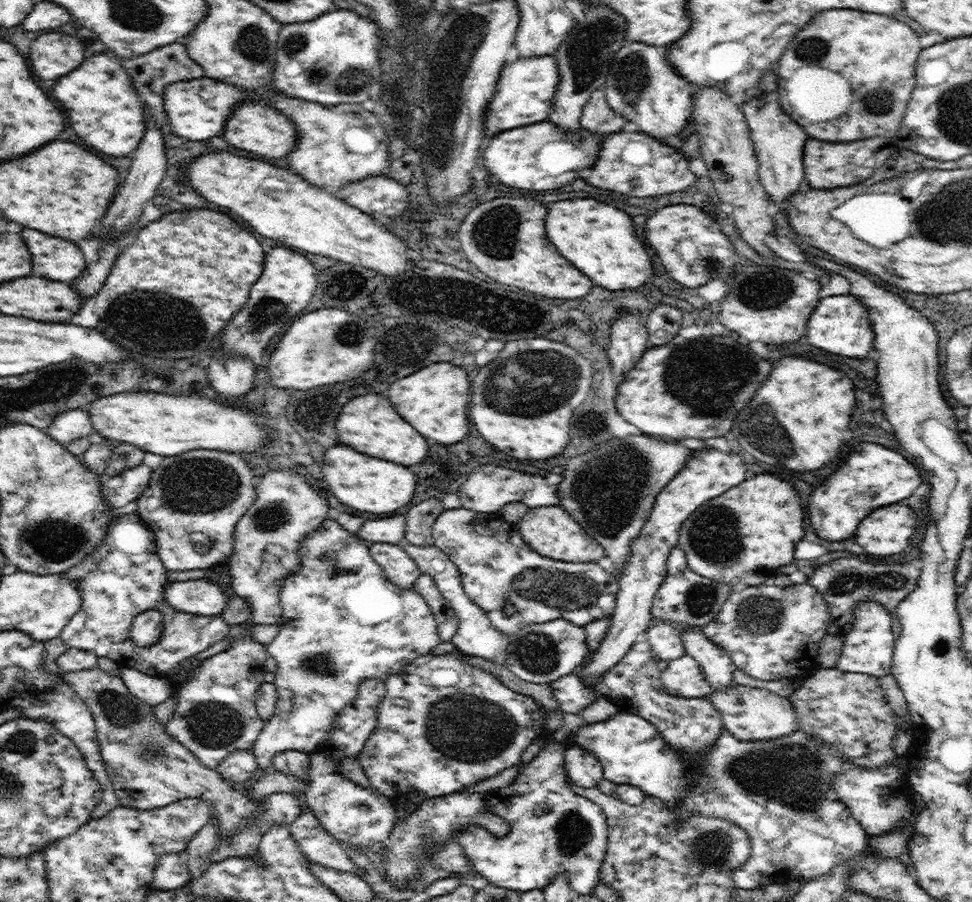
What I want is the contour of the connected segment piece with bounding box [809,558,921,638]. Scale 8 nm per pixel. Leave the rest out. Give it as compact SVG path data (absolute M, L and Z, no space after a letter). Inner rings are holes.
M840 558L820 566L809 578L810 585L818 589L829 608L830 618L827 622L827 634L845 635L852 628L855 606L862 601L876 601L891 614L892 633L898 638L902 634L897 615L898 605L918 586L921 567L912 566L910 562L888 560L884 564L862 562L858 558Z

